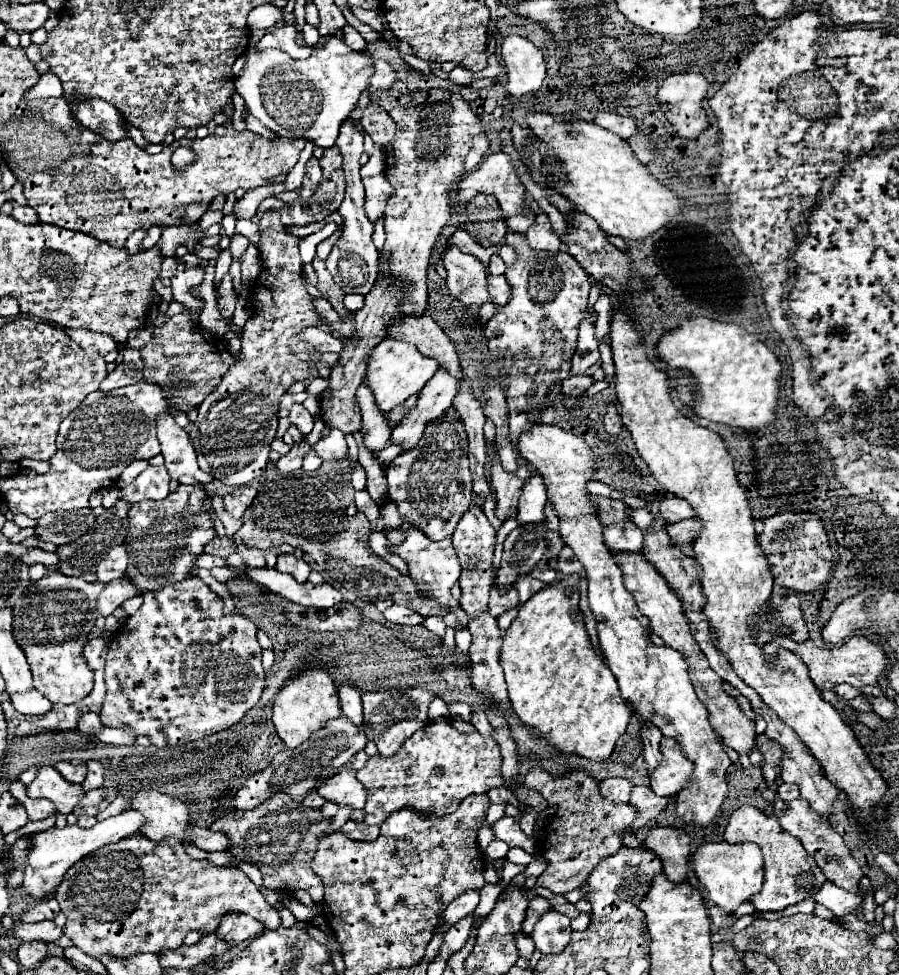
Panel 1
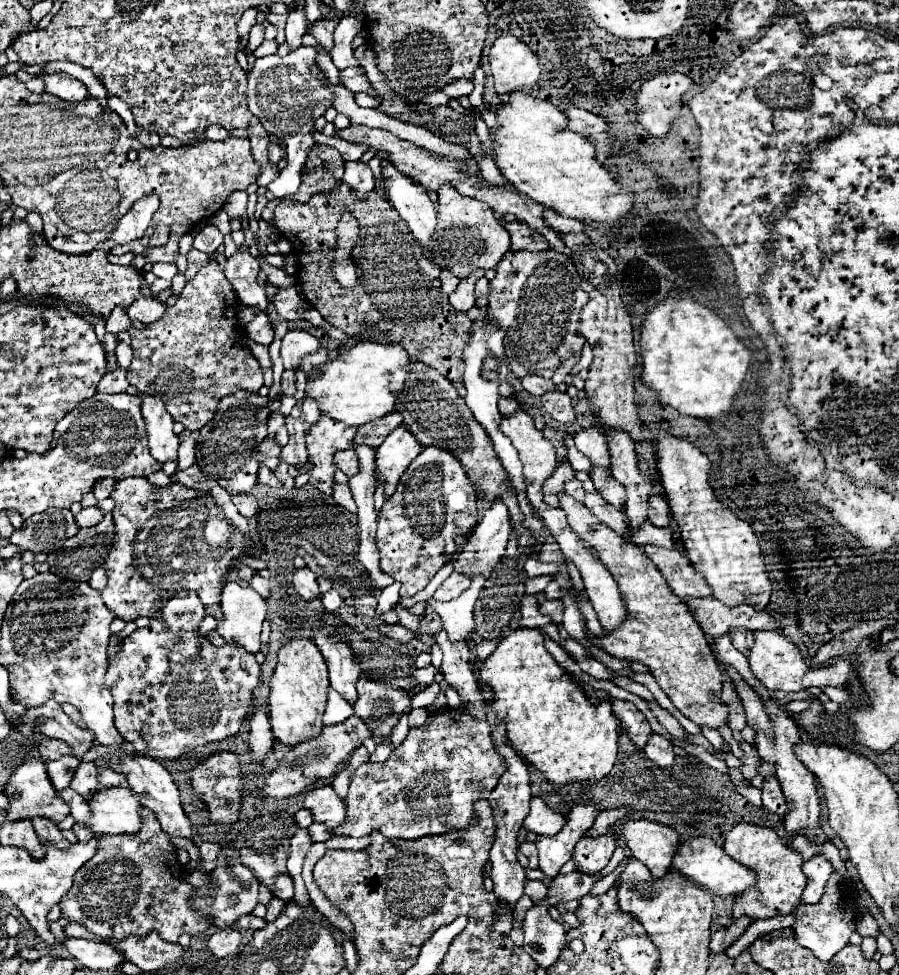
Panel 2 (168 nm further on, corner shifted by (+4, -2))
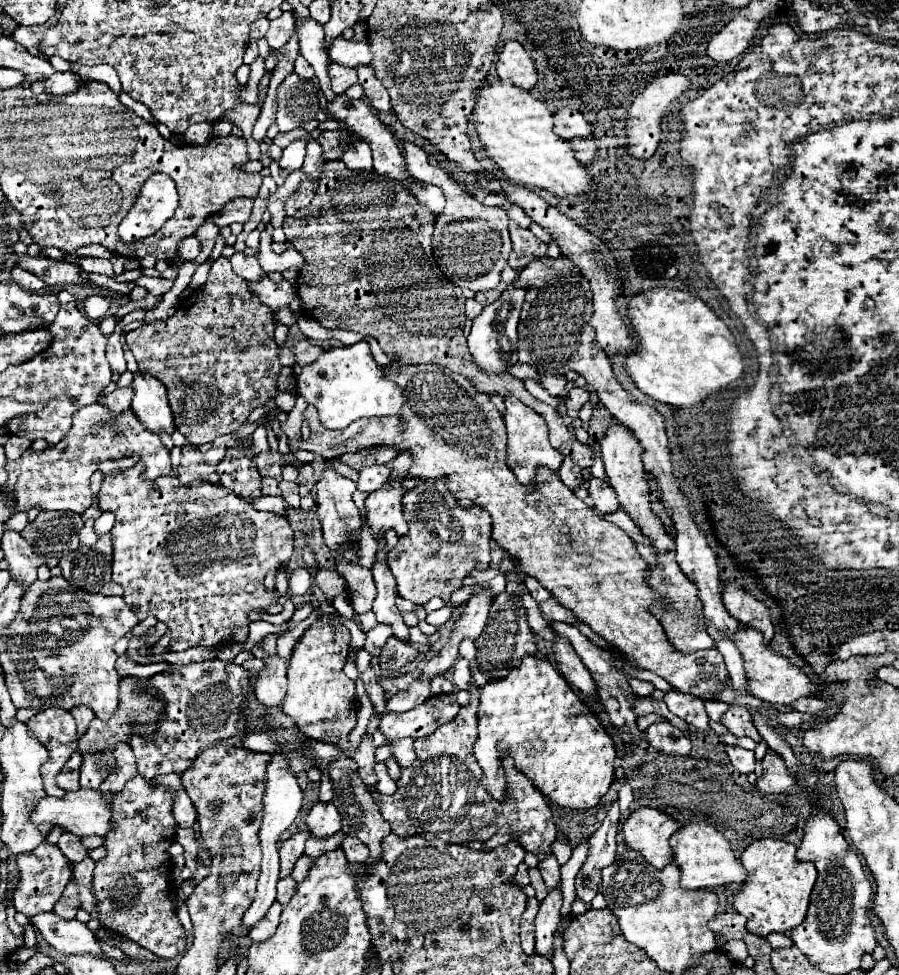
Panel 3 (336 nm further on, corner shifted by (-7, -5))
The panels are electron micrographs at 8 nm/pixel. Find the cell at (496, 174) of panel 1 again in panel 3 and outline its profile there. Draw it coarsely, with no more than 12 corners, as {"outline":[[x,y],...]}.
{"outline":[[407,141],[411,175],[447,199],[433,255],[461,289],[495,289],[513,251],[487,207]]}

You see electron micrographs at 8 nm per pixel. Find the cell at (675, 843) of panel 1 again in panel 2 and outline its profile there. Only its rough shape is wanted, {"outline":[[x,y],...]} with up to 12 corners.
{"outline":[[628,820],[628,850],[658,880],[680,836],[666,824]]}

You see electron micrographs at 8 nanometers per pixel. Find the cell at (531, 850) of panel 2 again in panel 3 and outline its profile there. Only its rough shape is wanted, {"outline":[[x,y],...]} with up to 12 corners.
{"outline":[[553,853],[539,861],[547,889],[559,883],[559,863]]}

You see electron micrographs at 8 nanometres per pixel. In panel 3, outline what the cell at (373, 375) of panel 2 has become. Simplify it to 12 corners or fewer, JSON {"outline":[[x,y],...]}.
{"outline":[[367,341],[325,351],[297,391],[327,429],[397,415]]}

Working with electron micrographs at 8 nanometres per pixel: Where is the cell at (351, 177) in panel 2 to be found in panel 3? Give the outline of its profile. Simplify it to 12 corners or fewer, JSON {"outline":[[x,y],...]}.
{"outline":[[365,141],[345,145],[341,161],[353,171],[373,171]]}

